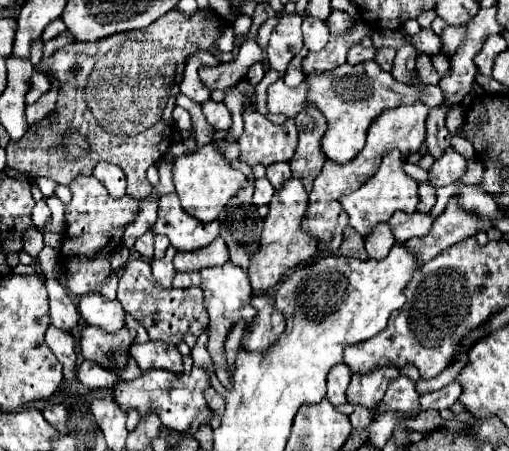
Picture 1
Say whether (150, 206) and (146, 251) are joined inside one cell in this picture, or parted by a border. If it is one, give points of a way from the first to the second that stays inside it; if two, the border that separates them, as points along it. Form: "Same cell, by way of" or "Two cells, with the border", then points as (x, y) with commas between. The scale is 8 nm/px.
Two cells, with the border (133, 250), (136, 239), (144, 235), (144, 233), (147, 233), (148, 231), (152, 230)

